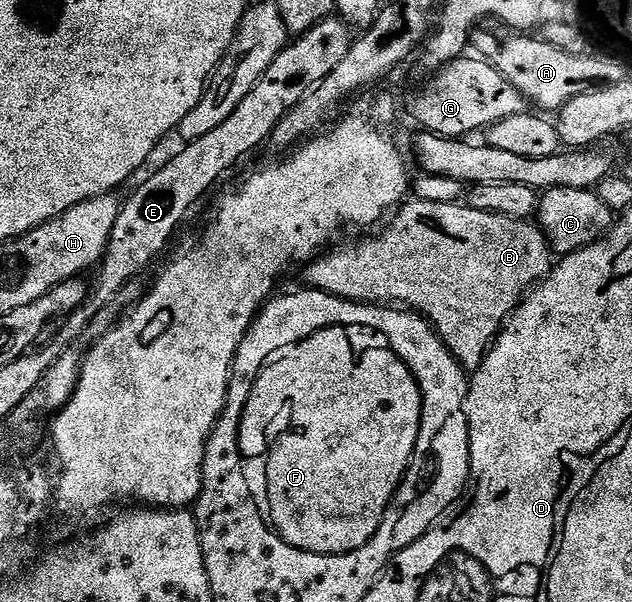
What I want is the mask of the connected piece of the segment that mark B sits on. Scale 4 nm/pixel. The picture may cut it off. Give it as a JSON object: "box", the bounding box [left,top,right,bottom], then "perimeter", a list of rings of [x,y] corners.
{"box":[304,200,555,372],"perimeter":[[[409,200],[392,218],[393,223],[382,234],[361,238],[358,242],[345,242],[342,246],[334,245],[314,258],[304,267],[304,285],[358,304],[396,304],[408,308],[432,324],[466,372],[478,370],[506,318],[555,265],[555,255],[549,249],[545,233],[532,221],[479,212],[456,202],[439,204]]]}

